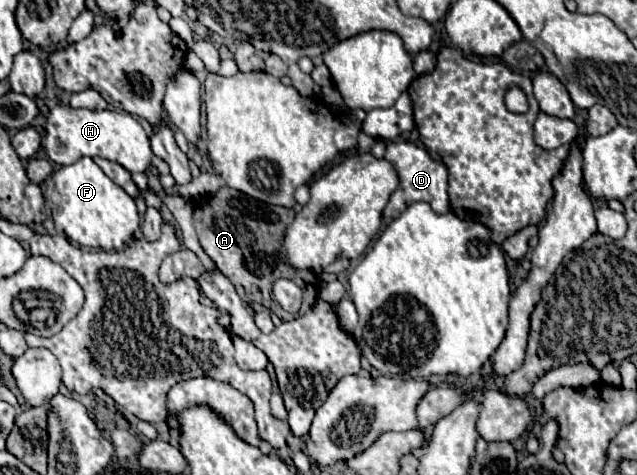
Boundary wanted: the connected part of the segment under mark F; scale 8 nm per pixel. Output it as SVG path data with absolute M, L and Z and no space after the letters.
M83 157L73 165L57 169L45 181L45 201L51 207L55 227L63 229L69 241L93 249L123 247L139 229L139 213L135 201L115 185L91 157Z

